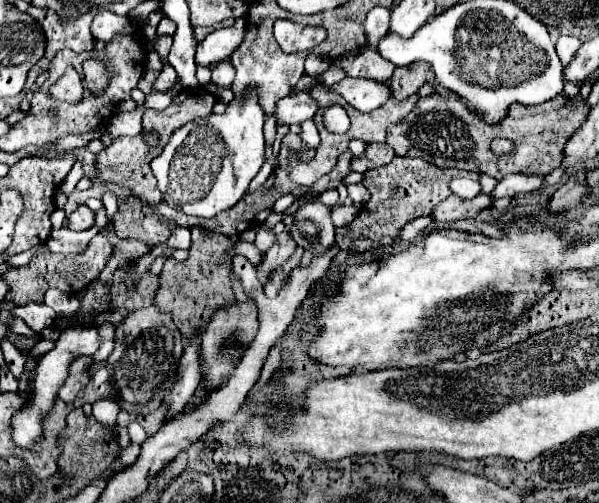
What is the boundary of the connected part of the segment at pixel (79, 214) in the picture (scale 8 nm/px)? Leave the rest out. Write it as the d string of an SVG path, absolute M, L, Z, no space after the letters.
M79 206L67 220L67 228L71 230L87 230L95 224L95 212L89 206Z

